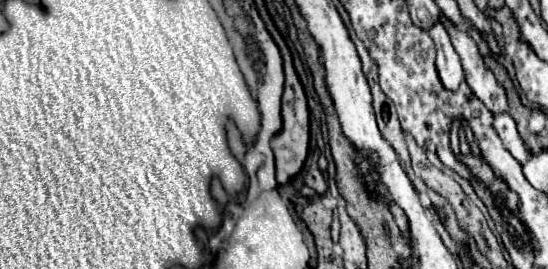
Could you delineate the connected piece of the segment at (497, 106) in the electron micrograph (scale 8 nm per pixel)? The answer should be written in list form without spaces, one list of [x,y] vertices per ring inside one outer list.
[[[449,19],[443,23],[449,29],[449,37],[451,37],[451,43],[453,43],[457,55],[461,57],[461,63],[465,69],[465,81],[471,87],[471,91],[477,95],[477,99],[481,99],[485,103],[485,107],[491,113],[507,111],[507,97],[503,93],[503,87],[495,81],[493,73],[485,67],[475,41],[467,33],[455,29],[449,23]]]

